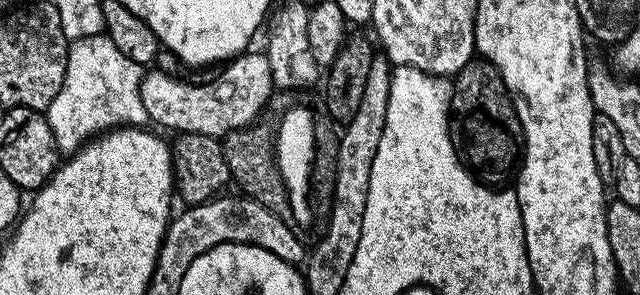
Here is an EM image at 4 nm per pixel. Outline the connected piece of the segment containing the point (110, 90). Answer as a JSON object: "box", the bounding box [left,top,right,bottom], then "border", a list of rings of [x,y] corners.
{"box":[46,34,149,153],"border":[[[106,34],[71,41],[62,90],[58,90],[46,113],[57,153],[76,152],[89,140],[114,128],[147,125],[149,118],[140,93],[141,77],[141,65],[130,62]]]}

